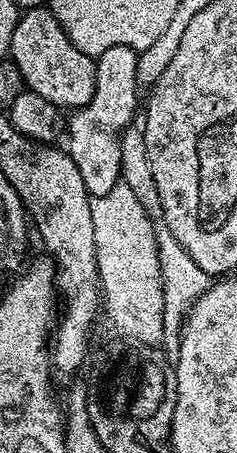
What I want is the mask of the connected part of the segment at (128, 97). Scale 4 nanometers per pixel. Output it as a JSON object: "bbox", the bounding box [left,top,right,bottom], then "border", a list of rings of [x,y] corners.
{"bbox":[66,47,142,197],"border":[[[129,47],[106,49],[106,53],[96,59],[94,97],[90,97],[86,106],[71,112],[66,150],[74,165],[78,165],[78,173],[82,173],[82,181],[92,197],[110,193],[110,189],[114,189],[114,185],[122,179],[122,153],[118,136],[124,128],[133,126],[135,119],[132,118],[135,115],[137,118],[142,103],[137,56],[138,52]]]}

